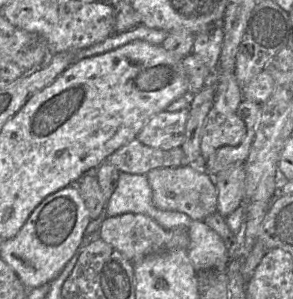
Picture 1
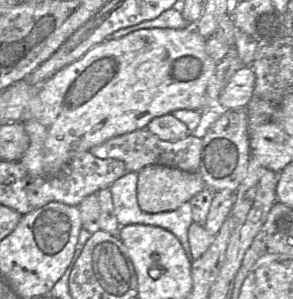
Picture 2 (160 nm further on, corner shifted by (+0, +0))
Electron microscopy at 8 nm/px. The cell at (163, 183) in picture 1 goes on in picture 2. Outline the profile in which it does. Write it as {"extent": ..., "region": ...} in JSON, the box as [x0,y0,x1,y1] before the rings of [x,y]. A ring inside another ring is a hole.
{"extent":[137,165,205,213],"region":[[[149,165],[138,172],[137,201],[146,213],[170,212],[189,202],[205,187],[198,172]]]}

